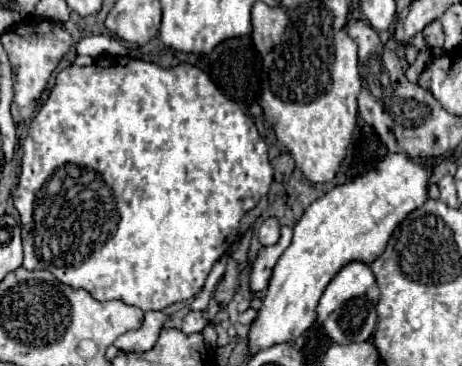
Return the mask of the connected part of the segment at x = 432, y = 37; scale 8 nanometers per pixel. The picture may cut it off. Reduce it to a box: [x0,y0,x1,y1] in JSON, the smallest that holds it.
[422,20,444,50]

